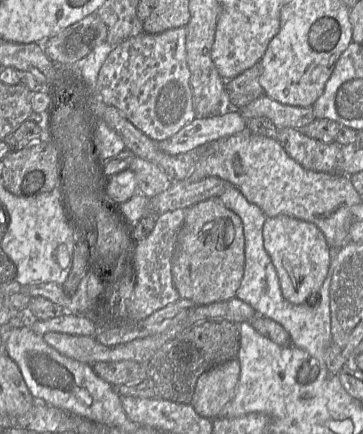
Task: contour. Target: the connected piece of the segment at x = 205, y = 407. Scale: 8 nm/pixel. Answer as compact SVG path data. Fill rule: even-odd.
M237 357L207 370L196 382L190 405L201 417L216 418L233 399L240 373Z

